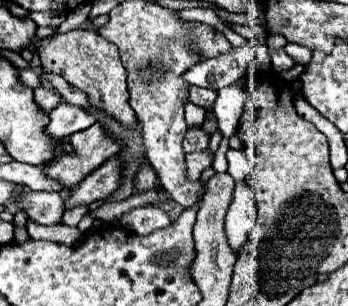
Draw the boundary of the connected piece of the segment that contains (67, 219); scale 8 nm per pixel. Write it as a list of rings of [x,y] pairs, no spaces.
[[[75,205],[73,209],[67,209],[67,211],[65,211],[65,215],[63,215],[63,223],[65,223],[65,225],[75,227],[87,211],[89,211],[89,209],[87,209],[85,205]]]

